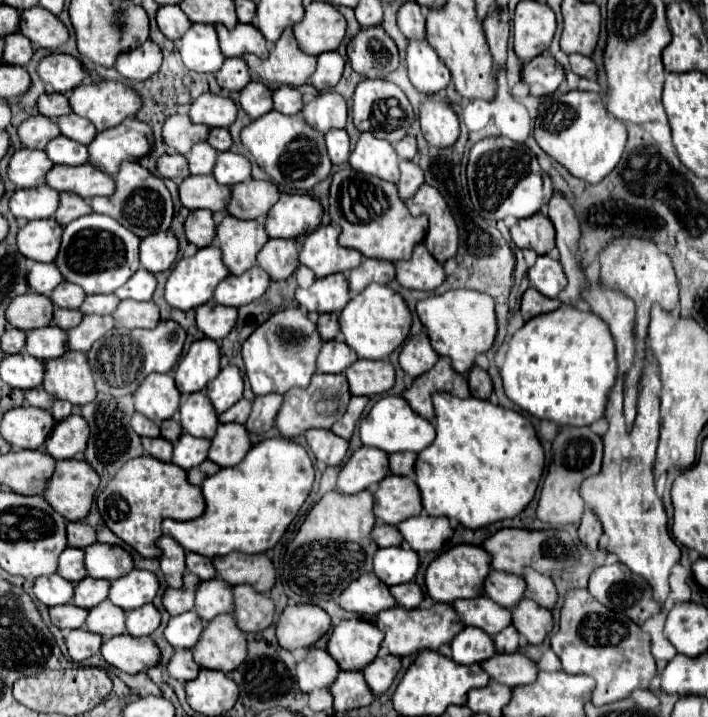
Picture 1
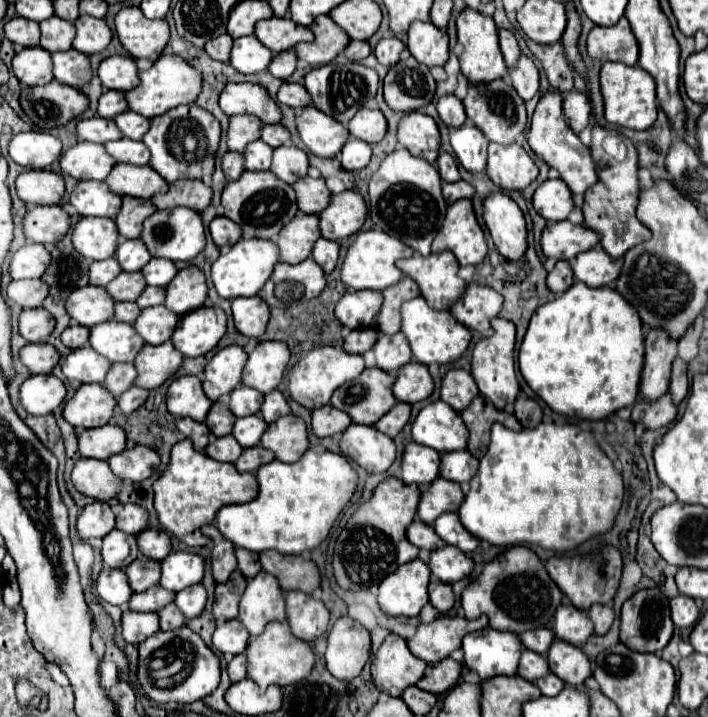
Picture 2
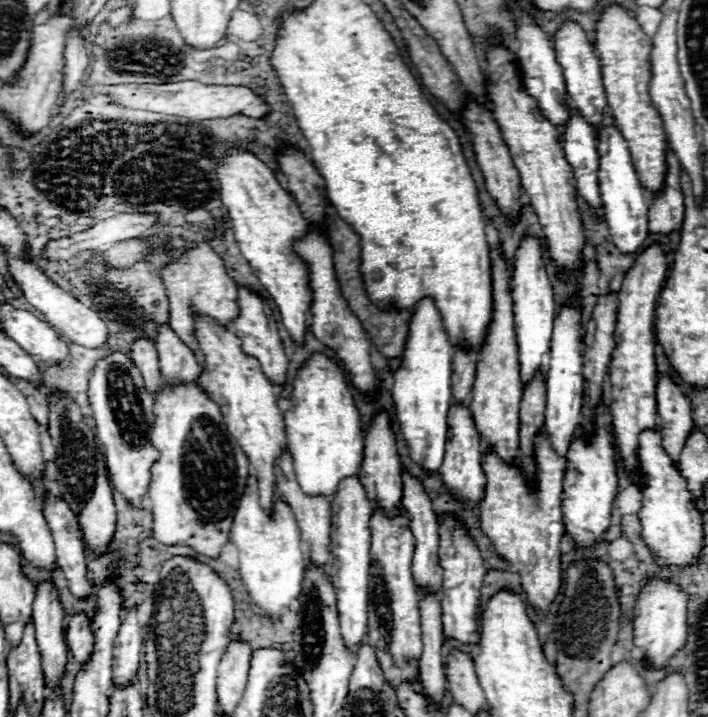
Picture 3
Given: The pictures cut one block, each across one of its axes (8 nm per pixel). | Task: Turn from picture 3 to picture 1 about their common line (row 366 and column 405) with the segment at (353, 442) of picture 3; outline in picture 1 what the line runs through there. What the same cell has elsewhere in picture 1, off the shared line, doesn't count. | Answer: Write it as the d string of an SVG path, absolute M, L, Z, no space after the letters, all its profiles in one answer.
M372 284L364 292L356 294L340 314L340 328L344 342L358 354L358 358L382 360L388 358L408 338L412 326L412 314L404 298L384 284Z

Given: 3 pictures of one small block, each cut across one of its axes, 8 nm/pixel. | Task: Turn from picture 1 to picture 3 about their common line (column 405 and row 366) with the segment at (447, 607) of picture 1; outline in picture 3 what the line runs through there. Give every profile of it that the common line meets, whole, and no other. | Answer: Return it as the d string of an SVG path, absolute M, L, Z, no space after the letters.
M658 242L646 246L634 266L626 272L622 288L618 290L618 322L616 322L616 346L608 366L608 378L612 384L612 426L618 440L618 448L624 458L636 454L638 434L646 428L656 428L656 362L654 362L654 312L660 290L668 272L666 254Z

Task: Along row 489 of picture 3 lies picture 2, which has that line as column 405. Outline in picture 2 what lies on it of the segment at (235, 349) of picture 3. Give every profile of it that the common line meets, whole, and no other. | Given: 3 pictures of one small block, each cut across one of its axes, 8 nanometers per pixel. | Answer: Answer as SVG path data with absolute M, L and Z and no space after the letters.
M448 250L426 258L416 252L412 258L398 260L396 266L418 282L424 300L436 310L450 310L466 288L466 282L458 276L458 262Z

